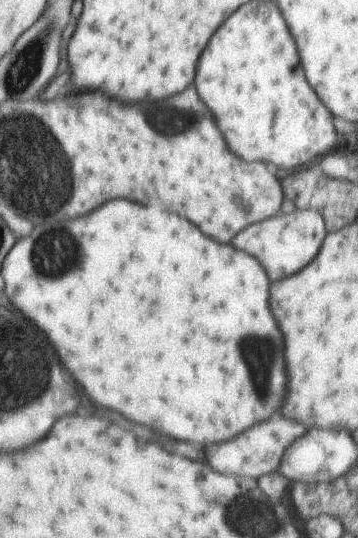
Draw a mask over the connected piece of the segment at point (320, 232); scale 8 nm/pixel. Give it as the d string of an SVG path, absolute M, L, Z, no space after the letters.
M294 209L290 213L278 212L264 221L245 226L228 244L257 259L272 282L290 277L304 268L316 256L325 234L325 221L320 212Z

